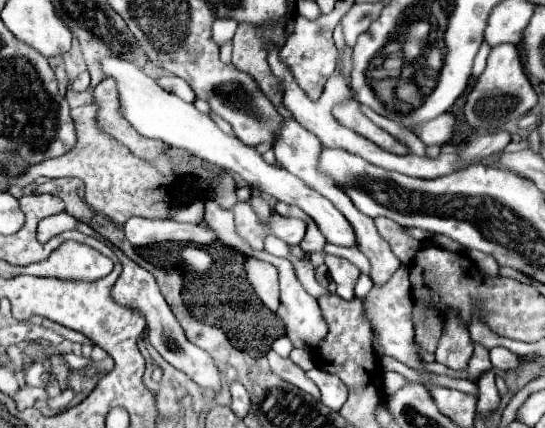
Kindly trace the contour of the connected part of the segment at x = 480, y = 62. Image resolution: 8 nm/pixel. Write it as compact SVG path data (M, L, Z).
M484 43L482 47L480 47L480 51L478 51L478 55L476 55L476 59L474 59L474 67L472 67L472 75L474 77L478 77L482 71L484 71L484 67L486 67L486 57L488 57L488 53L490 53L490 49L488 49L488 45Z

